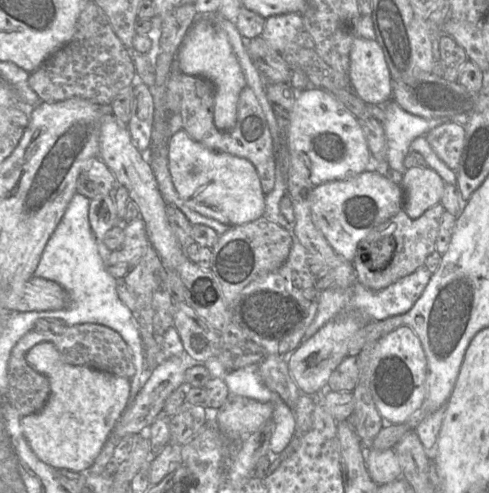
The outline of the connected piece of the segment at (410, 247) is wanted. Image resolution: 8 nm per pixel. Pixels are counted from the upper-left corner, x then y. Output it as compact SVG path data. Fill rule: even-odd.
M438 203L427 209L420 217L412 219L404 210L401 210L387 221L373 228L358 243L352 261L357 282L369 290L379 291L423 266L427 256L436 250L436 239L441 216L444 211L443 205ZM385 236L392 236L395 240L393 256L385 268L381 270L372 270L365 264L363 254L374 242Z

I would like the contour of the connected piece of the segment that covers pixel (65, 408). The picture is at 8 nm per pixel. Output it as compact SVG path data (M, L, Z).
M51 343L31 348L26 360L31 368L48 378L50 396L39 412L21 418L24 437L34 454L50 467L87 472L127 408L130 380L64 363Z

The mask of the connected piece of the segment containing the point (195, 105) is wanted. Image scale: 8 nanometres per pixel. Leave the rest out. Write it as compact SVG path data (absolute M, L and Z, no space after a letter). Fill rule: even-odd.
M182 74L180 78L180 114L183 130L196 142L219 152L229 153L249 160L258 173L264 195L270 193L275 183L275 156L273 139L263 110L251 88L245 86L237 102L237 119L230 130L220 130L214 124L216 89L206 78Z

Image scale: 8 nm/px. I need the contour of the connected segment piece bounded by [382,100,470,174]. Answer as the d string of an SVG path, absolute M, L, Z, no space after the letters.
M395 101L383 105L385 118L382 126L387 141L386 162L390 169L405 172L404 159L410 151L410 144L431 129L446 121L465 126L470 113L461 113L452 118L425 119L402 109Z

